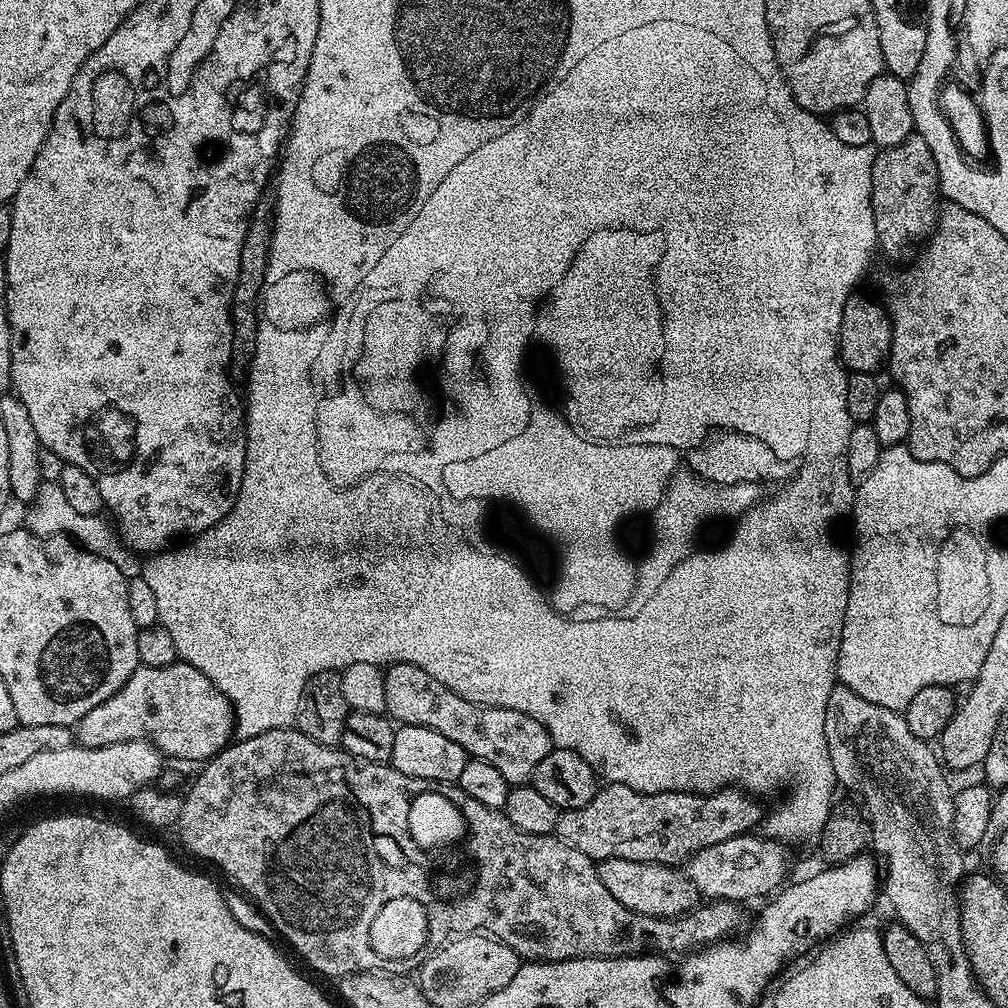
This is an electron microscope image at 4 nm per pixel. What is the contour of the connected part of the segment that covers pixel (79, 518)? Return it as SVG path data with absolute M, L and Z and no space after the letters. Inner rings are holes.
M41 483L30 507L32 509L25 514L24 521L22 521L23 527L27 531L43 537L63 534L69 538L74 538L76 543L83 546L90 554L94 554L98 558L106 558L111 564L118 566L118 570L122 570L124 576L131 578L141 575L141 557L124 543L118 535L117 529L111 523L108 525L104 521L105 517L103 515L87 516L86 514L78 514L78 510L73 510L70 501L62 494L60 483Z

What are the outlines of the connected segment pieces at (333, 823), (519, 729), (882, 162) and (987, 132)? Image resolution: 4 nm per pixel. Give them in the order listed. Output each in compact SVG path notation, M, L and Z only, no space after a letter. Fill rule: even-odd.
M293 726L291 728L279 728L278 730L266 730L266 734L254 734L254 738L246 738L245 740L237 739L235 742L229 743L228 747L223 748L217 756L212 757L203 765L204 768L196 776L196 781L192 784L192 789L189 792L183 793L184 801L182 802L182 814L180 815L180 823L178 825L178 833L180 832L180 840L197 856L200 860L209 860L212 864L217 864L250 899L256 900L258 907L264 911L264 916L285 936L286 939L292 943L292 948L313 968L316 972L321 972L324 976L333 976L339 978L341 976L349 976L355 972L375 972L381 967L382 961L378 954L372 952L370 944L370 924L374 921L374 916L378 914L378 910L382 909L384 900L388 900L388 896L400 896L400 892L408 892L408 896L420 896L420 900L424 900L424 904L428 904L428 916L432 916L432 923L430 924L429 936L436 932L436 936L440 936L440 884L428 884L428 880L424 880L424 868L428 868L428 872L440 872L440 868L460 868L460 928L456 928L456 924L452 924L452 938L462 936L465 934L491 934L495 939L501 940L506 946L510 946L514 951L519 954L525 961L528 962L543 962L546 960L573 960L579 956L642 956L645 954L669 954L668 952L680 952L679 954L688 954L693 950L699 950L707 945L715 944L718 940L727 940L735 937L737 933L745 927L744 912L739 903L735 900L713 900L705 903L703 906L697 906L688 912L685 916L679 917L675 920L655 920L653 916L643 916L634 910L630 910L626 906L622 906L622 902L618 902L614 898L614 894L610 894L610 890L606 890L606 886L602 886L602 878L598 878L596 873L596 864L586 854L582 854L582 850L574 850L574 846L566 846L566 842L562 842L554 834L550 836L539 836L538 834L526 834L522 830L518 830L518 826L514 826L514 822L510 822L510 818L504 816L503 811L499 808L491 808L490 806L482 806L482 802L477 802L475 798L470 798L470 794L466 794L459 786L452 786L447 789L446 795L460 808L460 812L464 815L464 820L467 824L467 833L464 836L462 843L459 846L453 847L451 850L445 851L445 856L432 856L436 854L429 854L425 849L416 844L414 838L411 837L410 830L407 826L407 815L410 812L410 806L413 796L421 791L421 781L410 778L406 774L402 774L398 769L389 766L388 764L375 764L369 760L357 760L349 752L341 750L339 747L330 744L319 744L300 731L299 728Z
M393 664L385 671L386 713L397 725L426 726L446 734L450 742L458 742L469 757L495 766L509 786L524 786L534 774L534 766L546 758L554 747L550 734L542 722L518 710L484 708L466 702L454 690L442 686L438 678L430 678L426 670L409 664Z
M915 132L898 146L877 153L871 168L871 209L881 253L898 258L916 241L931 235L939 216L939 188L937 163L925 140Z
M955 49L952 51L952 58L944 67L943 76L937 76L936 92L933 96L935 107L945 127L948 128L953 148L956 148L955 154L962 158L965 167L970 170L982 168L988 176L994 176L994 172L1000 168L1000 160L997 160L991 121L986 120L986 110L982 108L985 78L983 75L975 79L964 78L964 76L969 75L962 70L962 62Z

